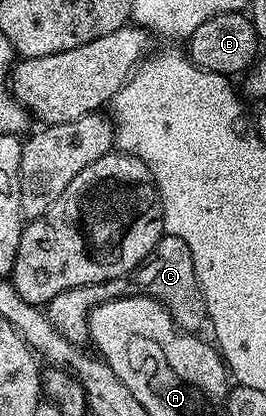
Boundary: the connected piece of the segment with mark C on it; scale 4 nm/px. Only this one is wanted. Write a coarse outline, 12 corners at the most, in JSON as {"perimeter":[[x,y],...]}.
{"perimeter":[[164,235],[132,277],[61,291],[45,312],[88,340],[87,317],[112,297],[160,301],[184,333],[208,324],[185,239]]}

